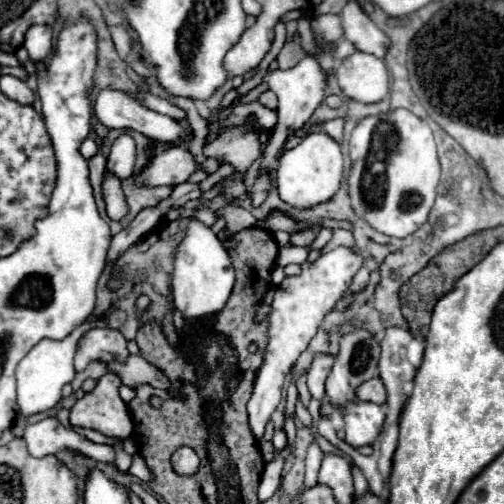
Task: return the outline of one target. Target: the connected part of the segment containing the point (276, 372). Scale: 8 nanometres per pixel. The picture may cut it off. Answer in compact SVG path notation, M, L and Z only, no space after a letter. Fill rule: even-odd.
M338 247L328 253L322 253L316 261L302 263L300 275L286 277L274 293L272 311L268 315L268 345L264 351L264 363L258 371L252 397L248 401L248 417L250 417L250 429L256 439L262 437L264 425L274 413L274 409L280 403L284 377L292 371L296 359L300 353L308 347L310 339L320 329L324 317L334 309L334 305L342 299L342 295L348 291L354 275L360 271L364 259L358 255L354 247Z

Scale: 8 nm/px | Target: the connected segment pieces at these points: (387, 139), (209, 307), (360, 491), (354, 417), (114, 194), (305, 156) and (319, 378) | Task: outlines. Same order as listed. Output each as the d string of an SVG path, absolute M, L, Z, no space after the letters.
M408 109L364 117L350 135L352 173L348 177L352 209L376 231L404 239L418 231L434 205L440 163L436 143L426 121Z
M190 221L186 227L186 237L182 239L172 273L172 297L174 307L184 315L184 319L196 319L202 315L216 315L226 305L230 291L234 287L234 267L230 263L228 251L220 245L218 237L200 221Z
M352 467L352 475L354 475L354 487L356 487L356 495L366 495L368 491L368 483L362 475L362 471L358 467Z
M354 401L342 409L342 417L344 417L346 443L350 443L352 447L362 447L372 445L378 439L386 415L380 405Z
M104 173L104 181L102 181L102 193L104 193L104 201L106 201L106 213L112 221L122 221L128 215L128 203L126 197L122 193L120 187L120 179L114 175Z
M324 133L306 135L294 149L288 149L280 157L278 165L278 193L280 199L296 209L312 209L324 201L330 201L340 189L342 181L342 151L340 145Z
M318 353L308 369L308 379L306 379L306 385L308 385L308 391L314 399L322 399L324 397L324 381L330 373L334 365L334 355L330 353Z

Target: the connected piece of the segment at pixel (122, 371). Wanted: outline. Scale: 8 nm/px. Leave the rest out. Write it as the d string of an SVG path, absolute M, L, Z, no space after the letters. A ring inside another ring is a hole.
M130 355L126 363L112 361L112 363L108 363L108 367L112 373L116 373L122 379L124 385L128 385L132 389L136 389L138 385L146 385L146 383L156 389L164 389L164 391L172 389L172 381L158 367L150 365L140 355Z

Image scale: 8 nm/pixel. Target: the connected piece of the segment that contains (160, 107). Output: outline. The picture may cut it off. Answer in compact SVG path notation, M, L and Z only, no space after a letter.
M138 93L138 99L144 99L144 105L146 105L148 109L152 109L152 111L158 111L158 113L168 115L168 117L178 119L178 121L184 121L184 119L186 119L186 111L184 111L184 109L172 105L170 101L162 99L162 97L156 97L156 95L152 95L152 93L146 93L146 95L144 95L144 93Z

